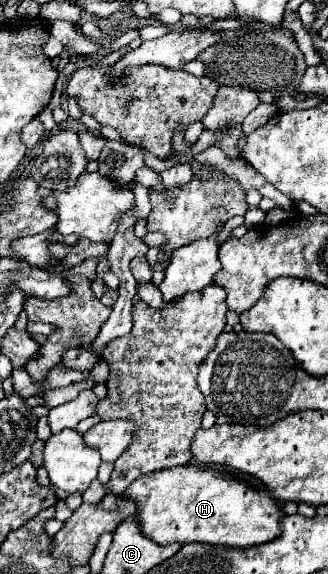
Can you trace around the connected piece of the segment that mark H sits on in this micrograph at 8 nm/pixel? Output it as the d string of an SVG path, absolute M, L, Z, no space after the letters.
M181 465L145 473L125 493L139 505L141 531L161 545L201 541L209 545L253 547L281 535L281 517L285 513L267 493L255 491L233 475L211 467Z

